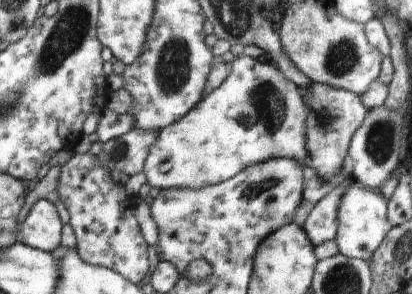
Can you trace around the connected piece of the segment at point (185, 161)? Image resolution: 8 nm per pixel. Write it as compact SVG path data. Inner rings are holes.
M244 53L236 57L231 66L230 75L220 87L201 99L180 121L171 123L158 132L143 165L146 183L161 190L202 189L204 185L226 181L243 169L248 169L248 166L272 158L294 159L306 166L308 107L300 88L284 77L276 65Z

